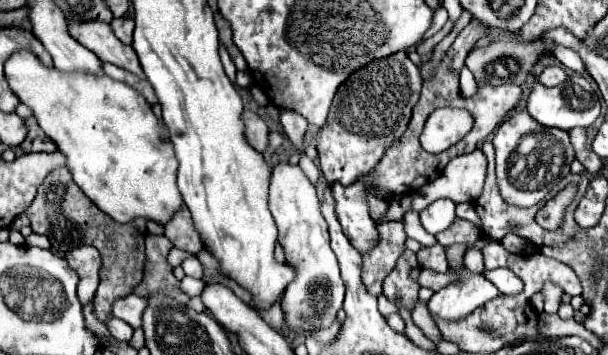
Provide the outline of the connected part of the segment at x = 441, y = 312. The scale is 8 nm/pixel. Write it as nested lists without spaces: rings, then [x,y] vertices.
[[[465,264],[451,270],[451,274],[455,280],[447,288],[435,292],[427,302],[431,314],[437,314],[445,320],[457,320],[499,296],[499,290],[495,290],[495,286],[487,282],[483,274],[467,270]]]

